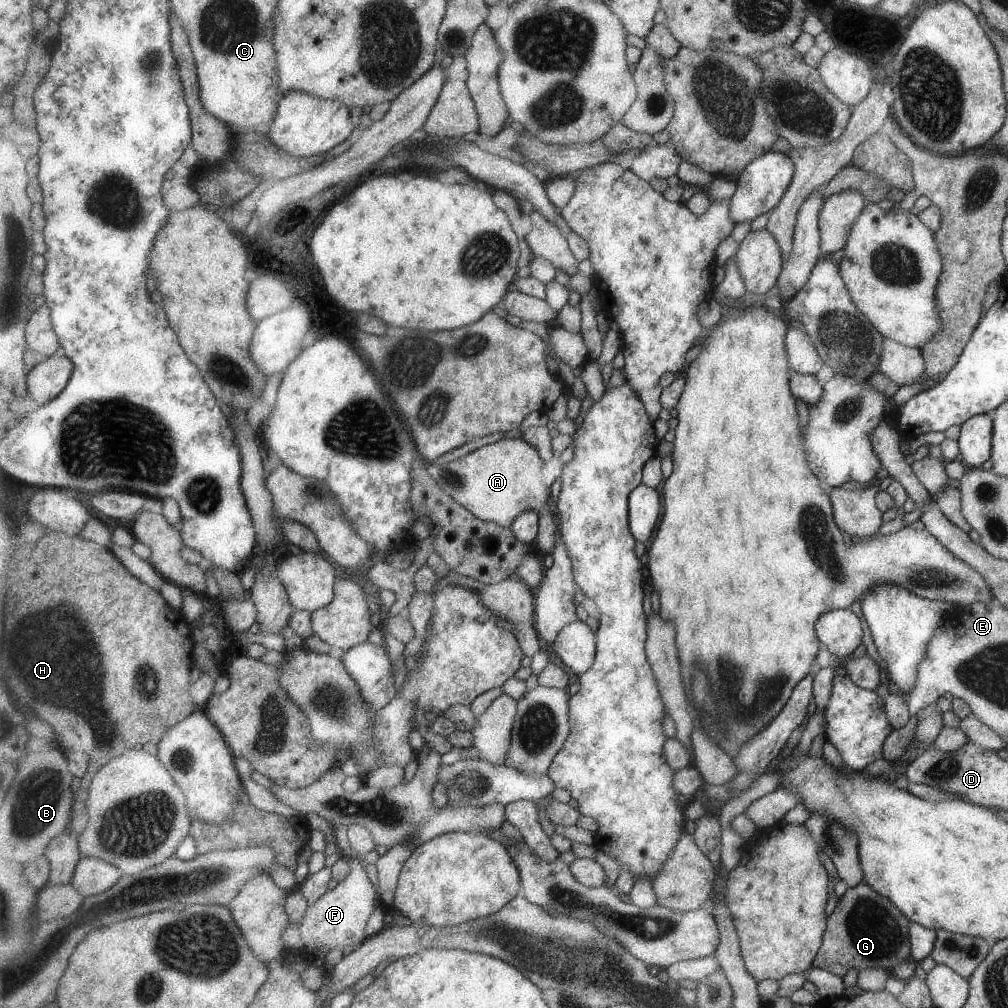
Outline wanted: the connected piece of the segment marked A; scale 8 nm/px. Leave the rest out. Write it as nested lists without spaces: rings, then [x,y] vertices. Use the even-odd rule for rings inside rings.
[[[523,438],[499,439],[489,446],[483,445],[465,458],[441,466],[432,462],[427,464],[432,477],[449,496],[477,518],[502,527],[511,527],[520,514],[537,511],[543,504],[548,504],[551,486],[545,486],[541,480],[543,466],[544,457]]]

